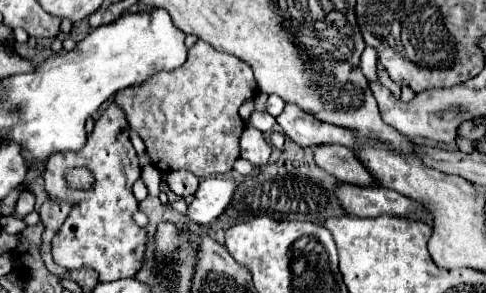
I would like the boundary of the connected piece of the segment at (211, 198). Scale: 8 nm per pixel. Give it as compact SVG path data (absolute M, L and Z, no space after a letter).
M217 176L201 180L193 200L187 204L187 216L195 224L213 222L225 206L229 206L237 182L231 176Z

